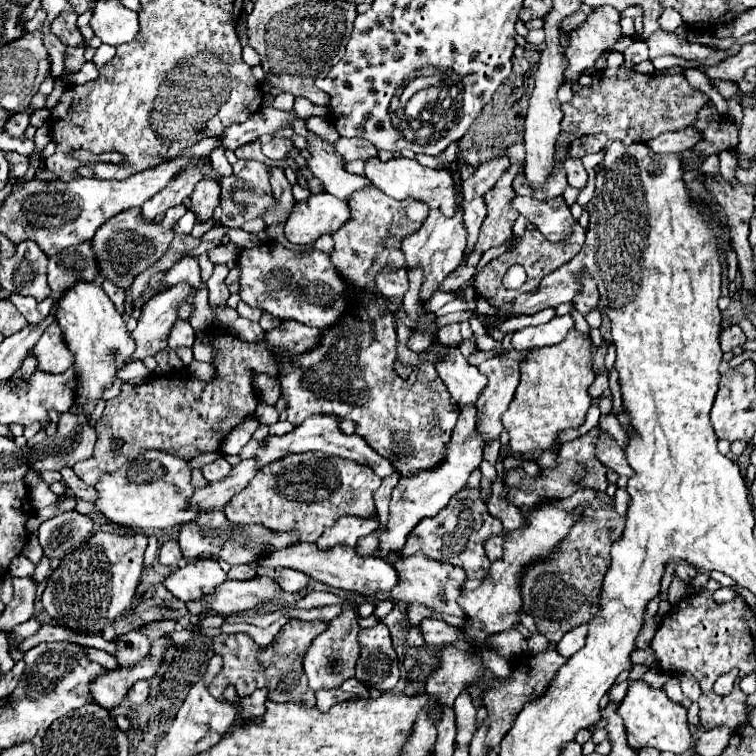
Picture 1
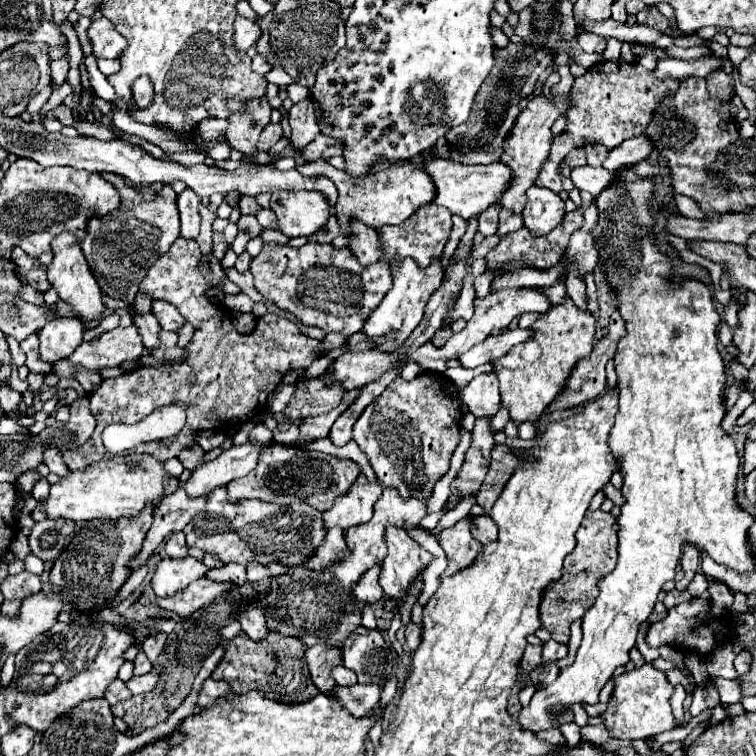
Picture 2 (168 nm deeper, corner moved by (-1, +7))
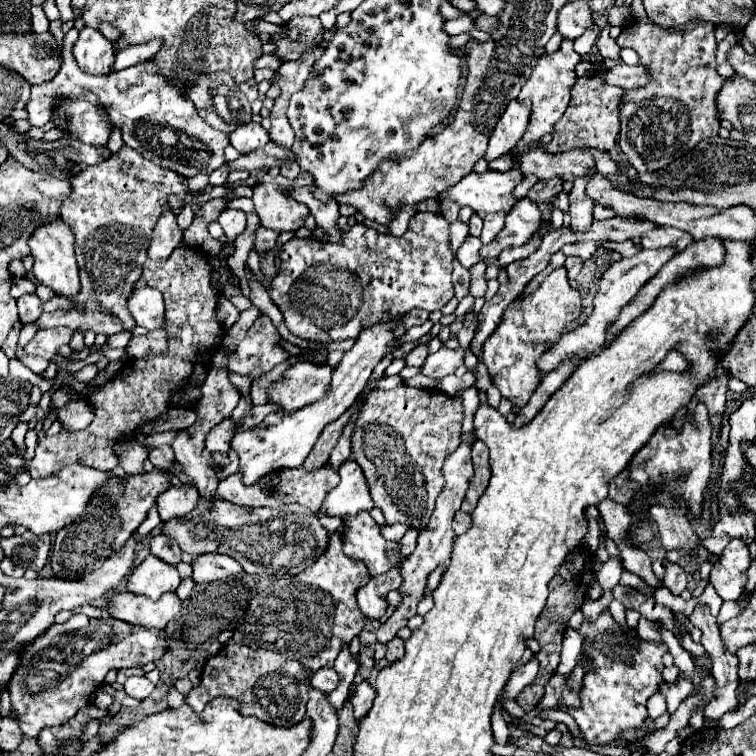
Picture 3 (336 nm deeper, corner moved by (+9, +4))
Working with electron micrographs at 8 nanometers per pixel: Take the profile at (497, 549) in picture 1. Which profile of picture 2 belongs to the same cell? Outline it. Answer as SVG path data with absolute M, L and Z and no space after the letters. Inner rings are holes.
M487 514L475 516L475 518L473 518L473 522L471 522L471 536L473 536L475 540L479 540L481 544L495 542L495 536L497 536L495 522L493 522Z

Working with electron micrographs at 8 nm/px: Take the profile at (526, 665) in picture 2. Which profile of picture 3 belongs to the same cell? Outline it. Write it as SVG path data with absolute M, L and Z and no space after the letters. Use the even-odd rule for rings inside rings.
M499 701L491 717L491 726L495 741L501 745L506 744L509 737L509 730L505 720L505 709L503 709L503 705L505 705L505 701Z

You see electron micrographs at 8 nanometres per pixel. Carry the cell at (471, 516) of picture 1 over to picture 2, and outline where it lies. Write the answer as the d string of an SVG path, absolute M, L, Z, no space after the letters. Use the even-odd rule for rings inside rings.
M463 518L453 528L447 528L441 532L439 544L445 550L447 560L449 560L445 574L455 574L471 566L475 556L481 552L481 544L473 540L469 526L471 526L471 518Z

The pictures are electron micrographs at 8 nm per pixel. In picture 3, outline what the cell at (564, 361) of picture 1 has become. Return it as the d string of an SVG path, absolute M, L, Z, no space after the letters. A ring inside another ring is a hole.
M559 267L539 285L535 293L523 297L519 303L511 303L503 313L501 325L483 345L481 363L487 367L495 387L505 399L511 401L515 411L525 407L543 379L541 371L537 371L537 357L541 357L545 351L549 351L549 347L553 347L553 343L557 343L557 339L561 339L561 331L569 331L579 323L581 311L581 295L569 287L565 267Z

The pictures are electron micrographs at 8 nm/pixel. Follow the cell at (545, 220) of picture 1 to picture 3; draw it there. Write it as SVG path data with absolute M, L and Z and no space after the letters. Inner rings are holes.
M527 197L517 201L513 205L513 209L507 213L505 227L501 229L501 233L489 245L481 247L481 251L479 251L481 261L495 259L507 247L525 245L539 231L541 223L543 223L541 209L535 201L531 201Z

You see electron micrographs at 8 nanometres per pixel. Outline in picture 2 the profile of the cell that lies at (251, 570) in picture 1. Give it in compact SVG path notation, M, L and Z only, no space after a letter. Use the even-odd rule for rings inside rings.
M225 564L221 568L213 568L205 574L213 582L235 582L243 584L245 582L245 566L239 564Z

